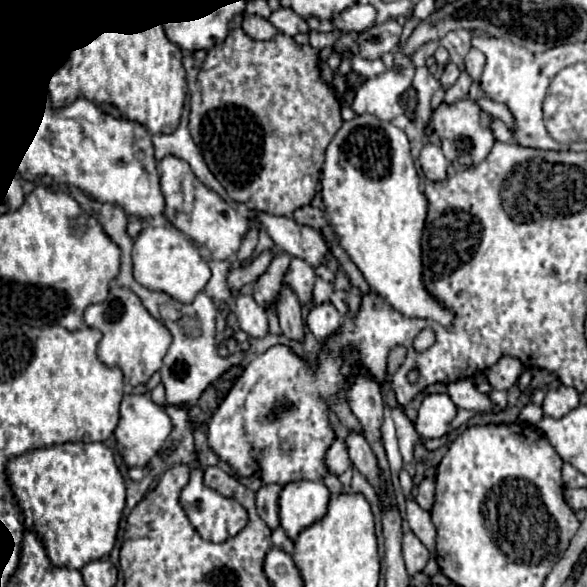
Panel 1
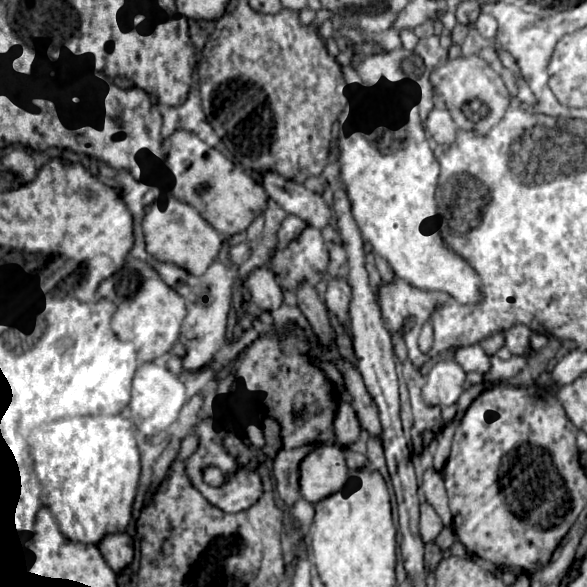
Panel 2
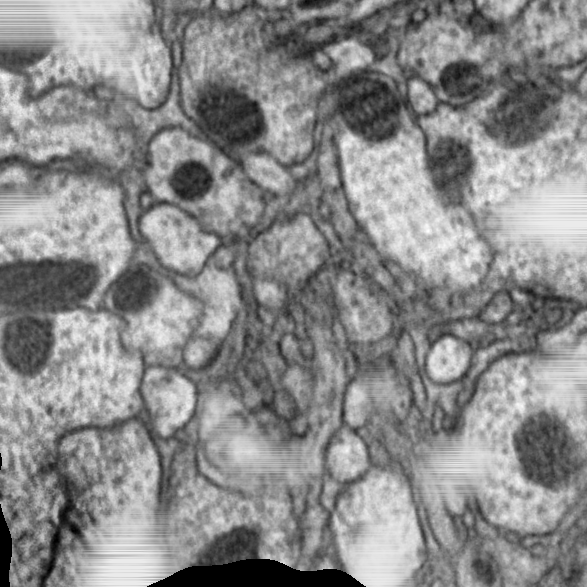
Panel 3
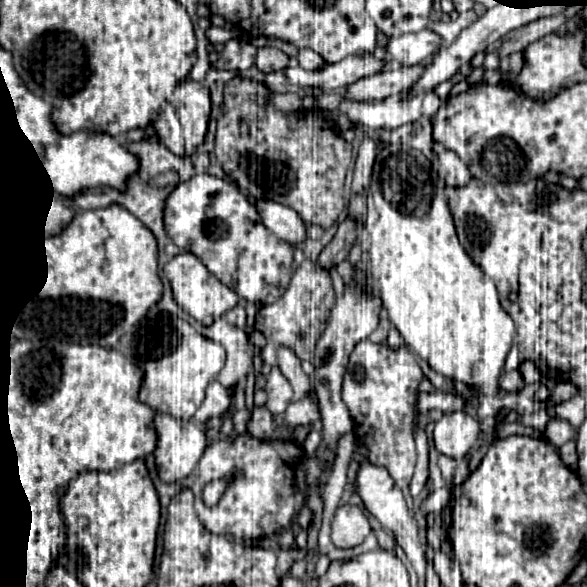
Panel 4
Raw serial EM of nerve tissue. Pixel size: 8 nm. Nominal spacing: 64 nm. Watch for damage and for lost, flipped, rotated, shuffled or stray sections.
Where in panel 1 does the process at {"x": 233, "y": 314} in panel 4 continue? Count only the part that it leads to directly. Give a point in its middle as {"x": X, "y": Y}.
{"x": 255, "y": 269}

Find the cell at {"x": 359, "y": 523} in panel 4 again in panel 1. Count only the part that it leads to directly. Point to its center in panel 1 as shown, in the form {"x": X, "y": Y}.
{"x": 302, "y": 503}

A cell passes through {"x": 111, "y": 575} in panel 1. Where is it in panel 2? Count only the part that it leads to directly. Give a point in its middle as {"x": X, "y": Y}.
{"x": 118, "y": 549}

